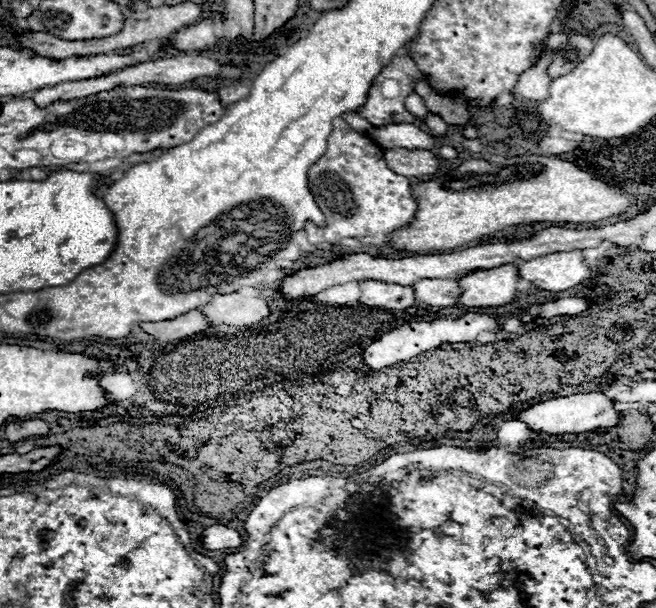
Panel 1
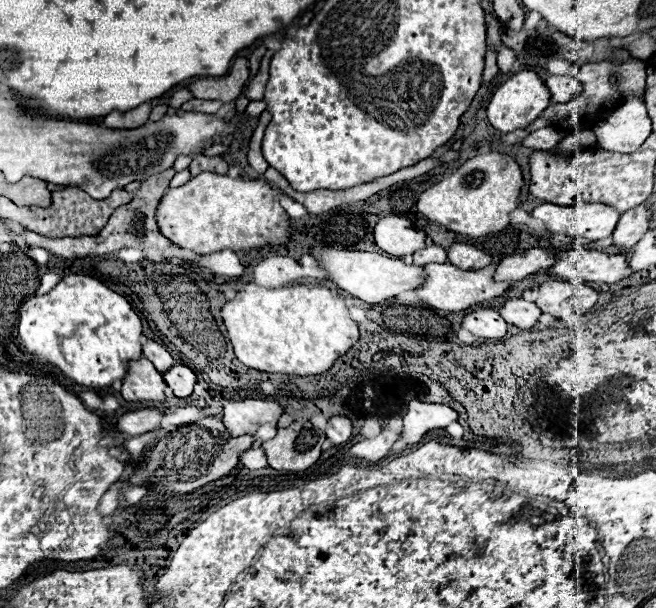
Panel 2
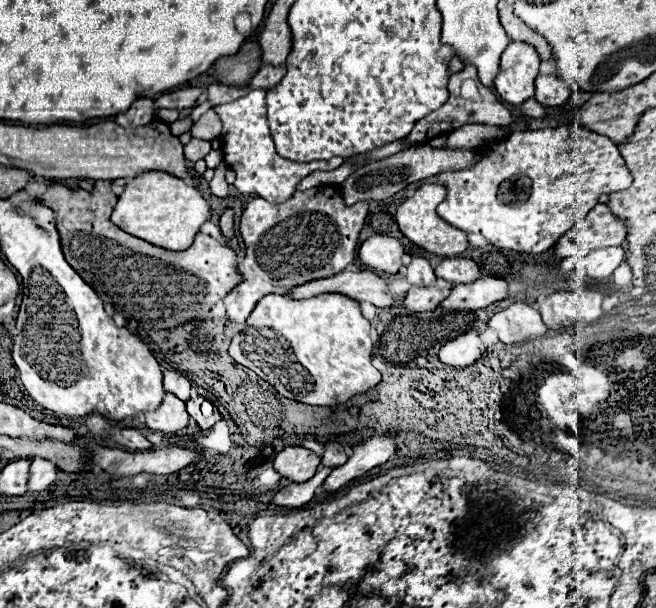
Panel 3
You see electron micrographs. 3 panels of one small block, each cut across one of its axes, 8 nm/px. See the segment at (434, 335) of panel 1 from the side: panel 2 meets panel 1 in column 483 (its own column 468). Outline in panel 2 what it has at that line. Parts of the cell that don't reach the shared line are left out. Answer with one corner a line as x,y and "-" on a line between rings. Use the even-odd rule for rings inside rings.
480,308
466,314
460,326
470,334
474,334
478,340
498,340
506,336
508,324
502,320
502,316
496,310

